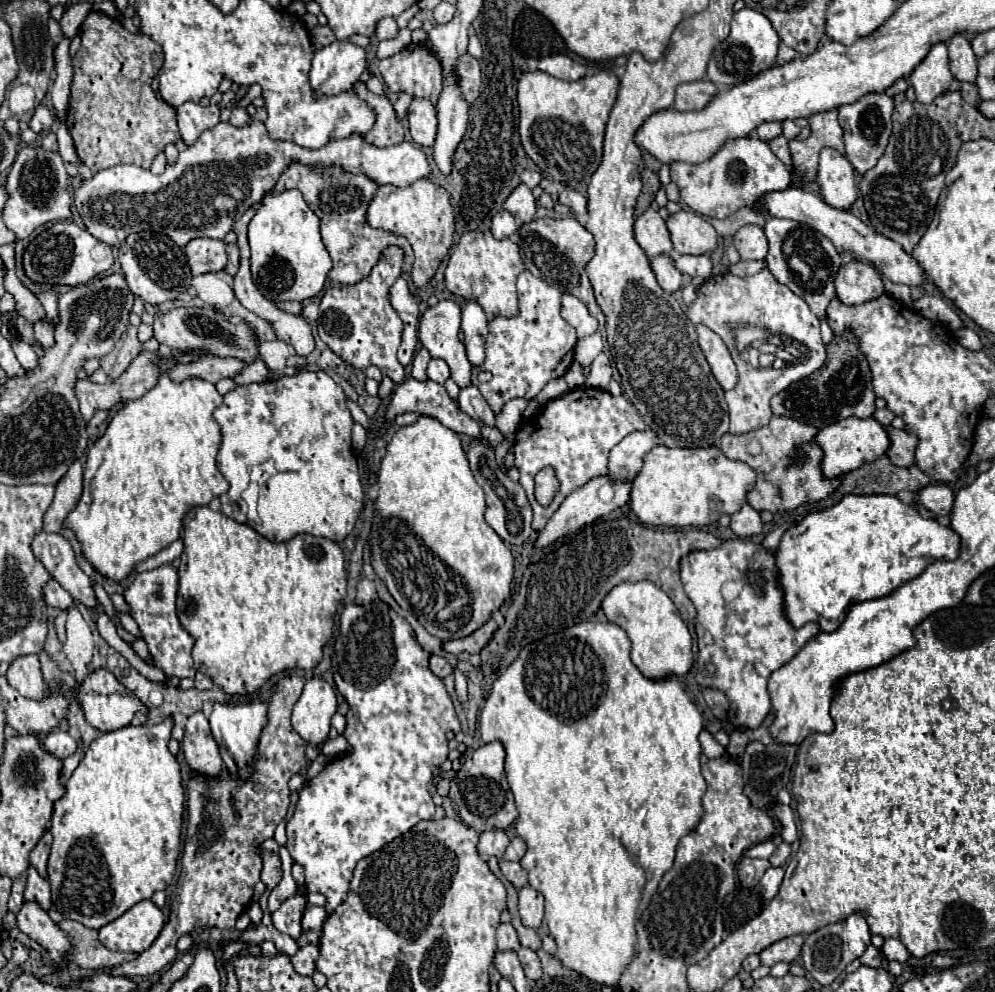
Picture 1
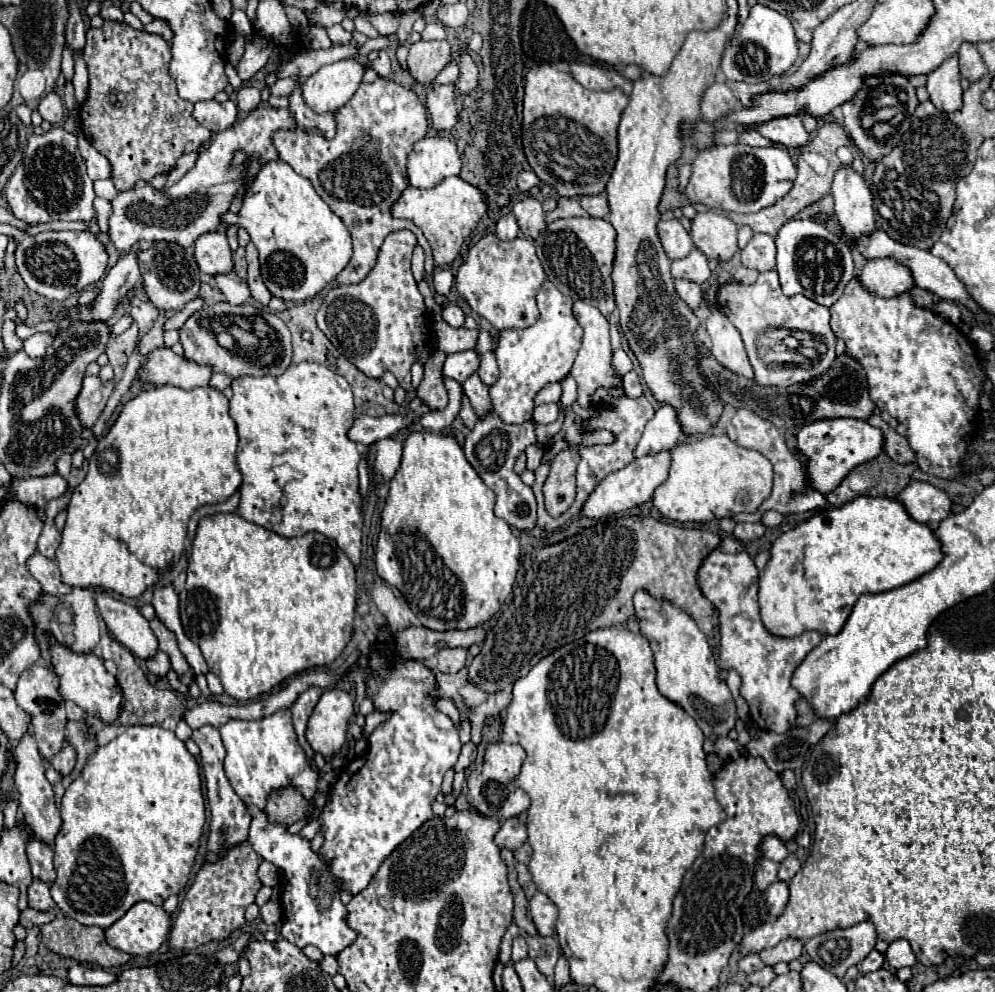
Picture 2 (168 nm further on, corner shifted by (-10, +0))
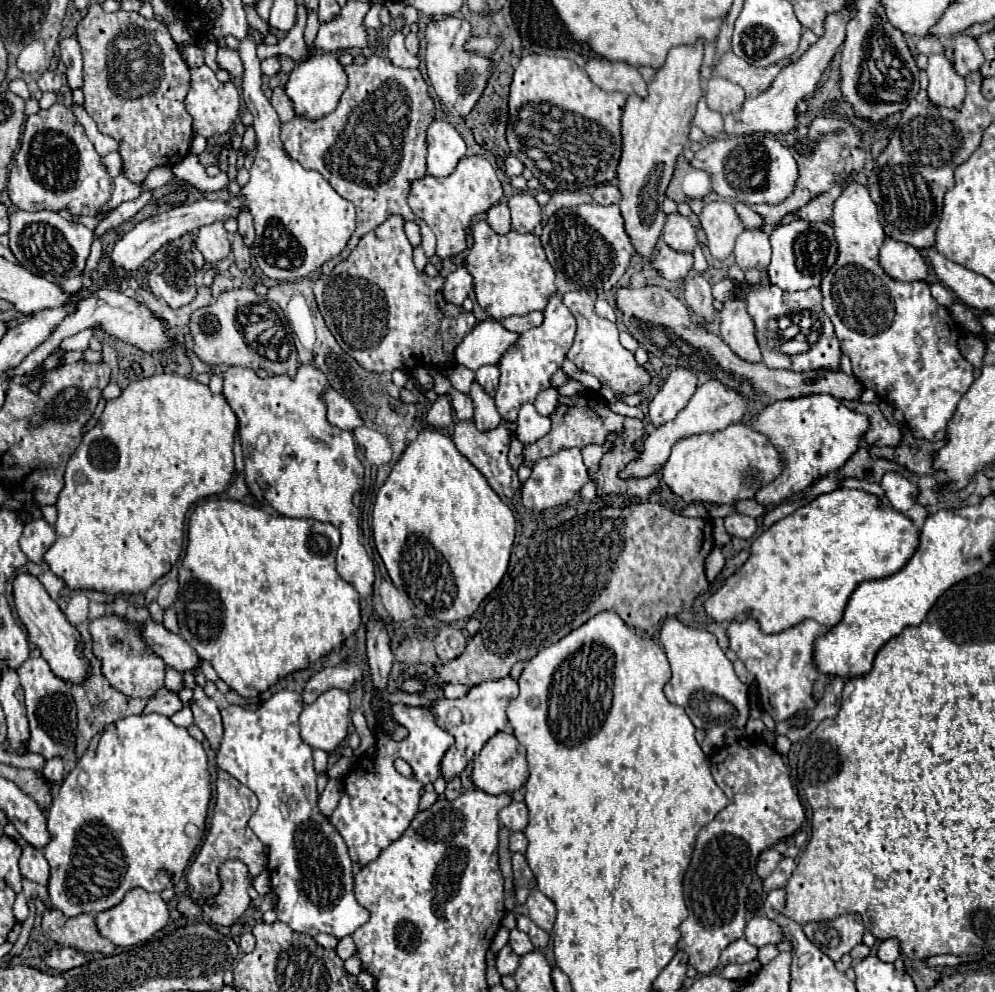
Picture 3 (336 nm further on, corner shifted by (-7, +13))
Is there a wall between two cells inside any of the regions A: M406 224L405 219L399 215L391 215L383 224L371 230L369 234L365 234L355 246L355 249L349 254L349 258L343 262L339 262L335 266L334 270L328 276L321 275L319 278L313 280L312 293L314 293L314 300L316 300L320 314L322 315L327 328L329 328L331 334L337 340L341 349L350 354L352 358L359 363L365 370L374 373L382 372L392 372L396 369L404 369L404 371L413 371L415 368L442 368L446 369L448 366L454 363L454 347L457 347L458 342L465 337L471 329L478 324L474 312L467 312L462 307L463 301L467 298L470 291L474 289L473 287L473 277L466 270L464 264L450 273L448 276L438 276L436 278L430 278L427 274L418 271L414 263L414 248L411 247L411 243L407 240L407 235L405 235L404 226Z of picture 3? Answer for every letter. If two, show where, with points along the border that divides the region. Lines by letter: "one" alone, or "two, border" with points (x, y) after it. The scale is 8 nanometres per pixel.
A: two, border (445, 276), (443, 279), (442, 295), (451, 303), (461, 307)

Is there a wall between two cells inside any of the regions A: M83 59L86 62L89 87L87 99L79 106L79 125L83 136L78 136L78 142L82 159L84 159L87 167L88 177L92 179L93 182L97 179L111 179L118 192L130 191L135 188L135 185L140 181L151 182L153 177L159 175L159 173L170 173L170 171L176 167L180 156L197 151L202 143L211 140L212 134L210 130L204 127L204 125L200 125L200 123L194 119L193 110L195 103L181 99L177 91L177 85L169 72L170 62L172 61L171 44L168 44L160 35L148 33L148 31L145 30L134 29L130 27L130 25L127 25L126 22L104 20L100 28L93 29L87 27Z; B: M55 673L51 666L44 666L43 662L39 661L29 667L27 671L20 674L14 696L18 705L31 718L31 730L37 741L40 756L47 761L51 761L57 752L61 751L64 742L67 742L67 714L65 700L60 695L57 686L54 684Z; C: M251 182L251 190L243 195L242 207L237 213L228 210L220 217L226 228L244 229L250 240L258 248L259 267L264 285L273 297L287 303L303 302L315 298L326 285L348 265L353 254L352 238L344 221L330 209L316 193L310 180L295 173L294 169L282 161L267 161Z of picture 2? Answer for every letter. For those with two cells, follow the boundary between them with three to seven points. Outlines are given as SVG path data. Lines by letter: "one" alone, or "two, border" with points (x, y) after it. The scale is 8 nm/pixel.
A: two, border (82, 136), (109, 162), (111, 165), (111, 178)
B: one
C: one

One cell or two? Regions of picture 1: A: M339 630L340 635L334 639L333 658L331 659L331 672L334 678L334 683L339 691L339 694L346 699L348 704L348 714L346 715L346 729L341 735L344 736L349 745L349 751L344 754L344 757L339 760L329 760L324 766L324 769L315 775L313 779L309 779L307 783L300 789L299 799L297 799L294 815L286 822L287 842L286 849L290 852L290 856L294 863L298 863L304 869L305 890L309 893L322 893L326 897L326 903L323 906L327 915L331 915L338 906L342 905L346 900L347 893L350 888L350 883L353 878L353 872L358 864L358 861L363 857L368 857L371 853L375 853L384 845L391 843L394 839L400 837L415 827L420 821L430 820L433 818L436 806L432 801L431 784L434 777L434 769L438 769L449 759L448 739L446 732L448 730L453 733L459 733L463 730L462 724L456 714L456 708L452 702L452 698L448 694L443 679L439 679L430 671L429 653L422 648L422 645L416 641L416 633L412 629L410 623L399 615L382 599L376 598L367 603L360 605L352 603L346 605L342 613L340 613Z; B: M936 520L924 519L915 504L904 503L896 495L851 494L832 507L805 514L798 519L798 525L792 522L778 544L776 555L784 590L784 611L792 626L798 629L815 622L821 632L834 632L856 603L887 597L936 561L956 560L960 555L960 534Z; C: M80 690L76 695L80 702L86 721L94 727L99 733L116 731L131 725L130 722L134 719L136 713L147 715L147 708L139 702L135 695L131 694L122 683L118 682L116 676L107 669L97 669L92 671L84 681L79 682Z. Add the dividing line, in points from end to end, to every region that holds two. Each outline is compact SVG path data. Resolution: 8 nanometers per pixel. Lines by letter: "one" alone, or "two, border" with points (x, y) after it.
A: one
B: one
C: one

